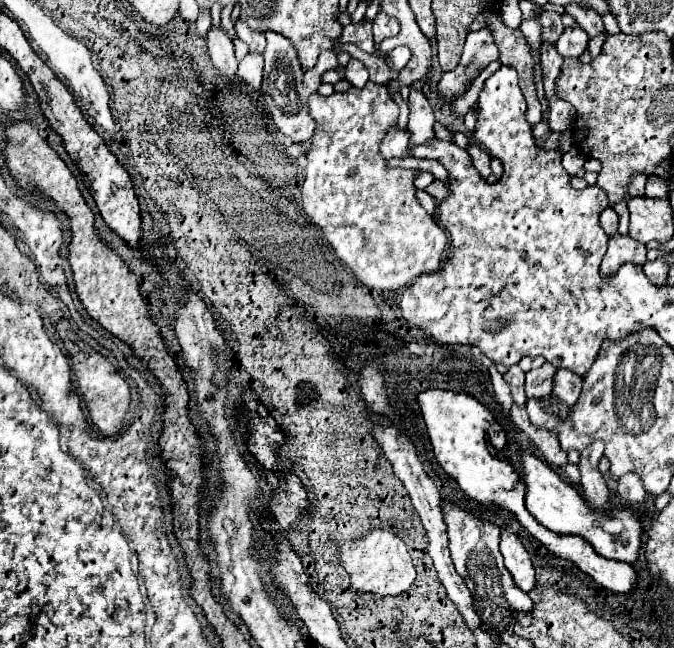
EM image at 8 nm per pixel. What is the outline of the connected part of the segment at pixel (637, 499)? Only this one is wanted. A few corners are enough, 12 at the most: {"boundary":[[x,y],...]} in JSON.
{"boundary":[[638,473],[618,479],[624,505],[644,501],[646,489]]}

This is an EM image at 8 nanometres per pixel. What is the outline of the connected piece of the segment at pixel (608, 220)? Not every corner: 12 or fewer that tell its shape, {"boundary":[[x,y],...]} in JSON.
{"boundary":[[612,207],[600,215],[600,225],[608,237],[618,231],[618,215]]}

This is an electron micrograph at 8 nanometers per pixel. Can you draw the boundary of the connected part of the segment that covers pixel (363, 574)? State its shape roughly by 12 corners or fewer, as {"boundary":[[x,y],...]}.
{"boundary":[[384,529],[338,545],[360,593],[406,593],[416,571],[404,541]]}

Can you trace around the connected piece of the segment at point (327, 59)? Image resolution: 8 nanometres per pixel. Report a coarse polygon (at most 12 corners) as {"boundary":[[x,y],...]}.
{"boundary":[[264,35],[256,101],[290,143],[314,135],[308,97],[322,73],[342,71],[334,50],[304,72],[290,39]]}

